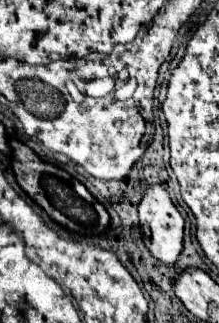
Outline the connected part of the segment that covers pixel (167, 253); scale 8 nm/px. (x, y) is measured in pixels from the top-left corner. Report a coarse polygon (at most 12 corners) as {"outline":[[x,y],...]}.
{"outline":[[160,185],[138,205],[150,255],[174,267],[184,217]]}

